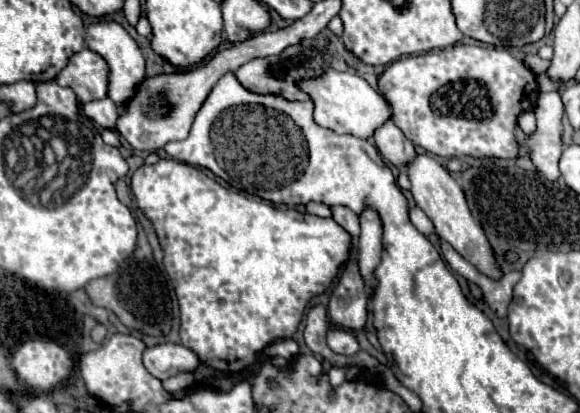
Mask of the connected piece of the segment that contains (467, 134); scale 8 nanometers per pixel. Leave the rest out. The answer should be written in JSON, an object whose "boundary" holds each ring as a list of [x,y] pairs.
{"boundary":[[[456,44],[438,52],[426,52],[418,56],[404,56],[386,66],[378,78],[378,88],[392,108],[392,122],[414,144],[428,154],[442,158],[456,156],[496,156],[516,158],[518,148],[514,140],[514,124],[522,110],[532,108],[538,96],[536,78],[530,68],[516,60],[508,50]]]}

